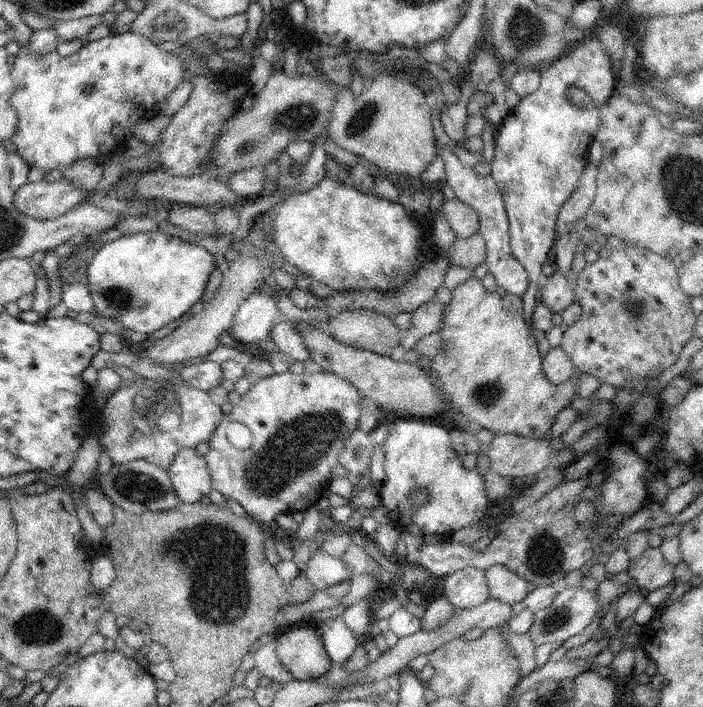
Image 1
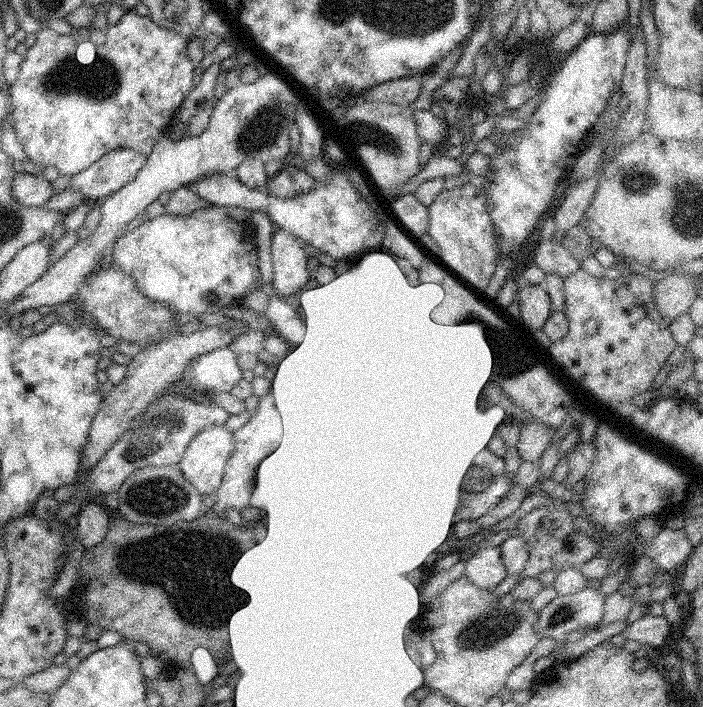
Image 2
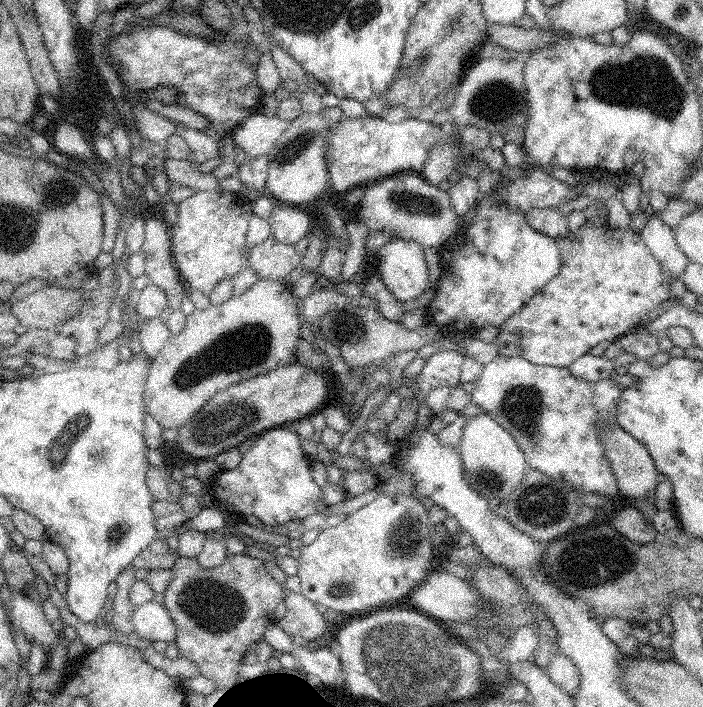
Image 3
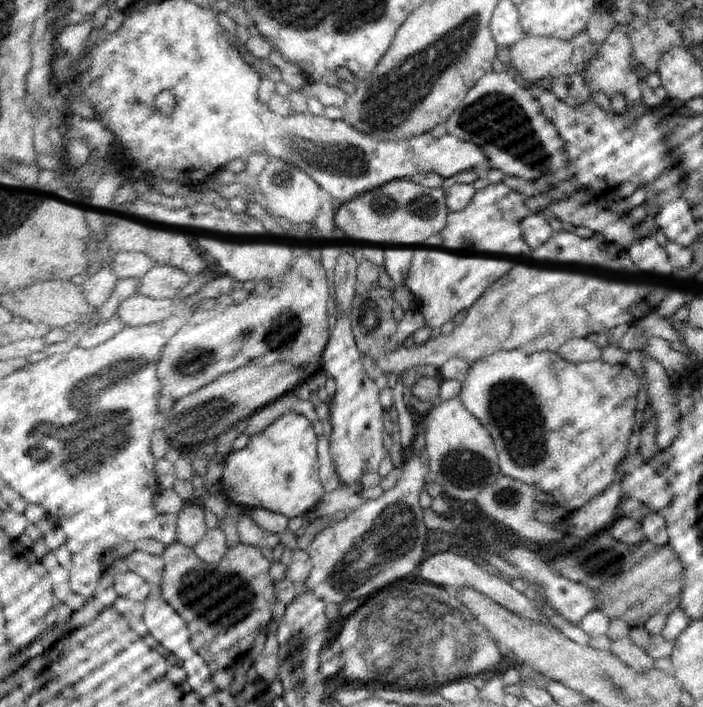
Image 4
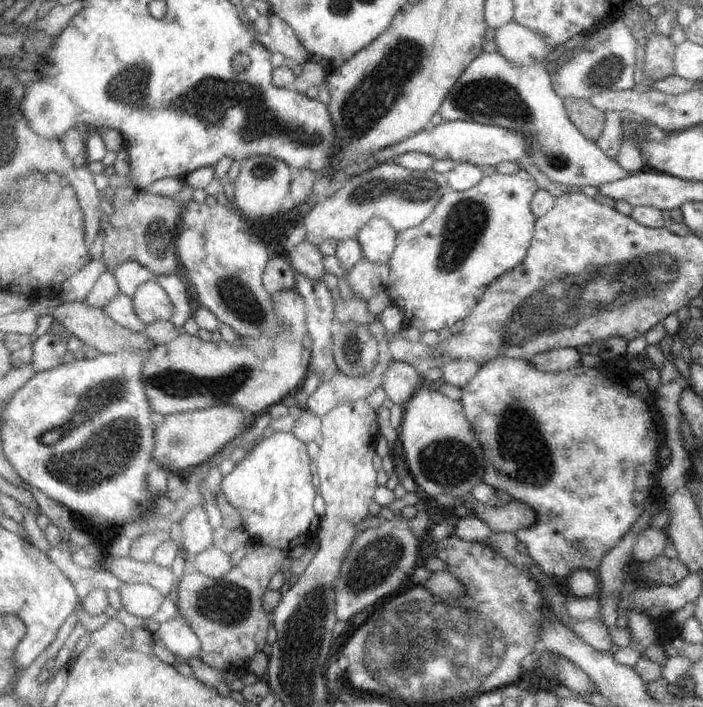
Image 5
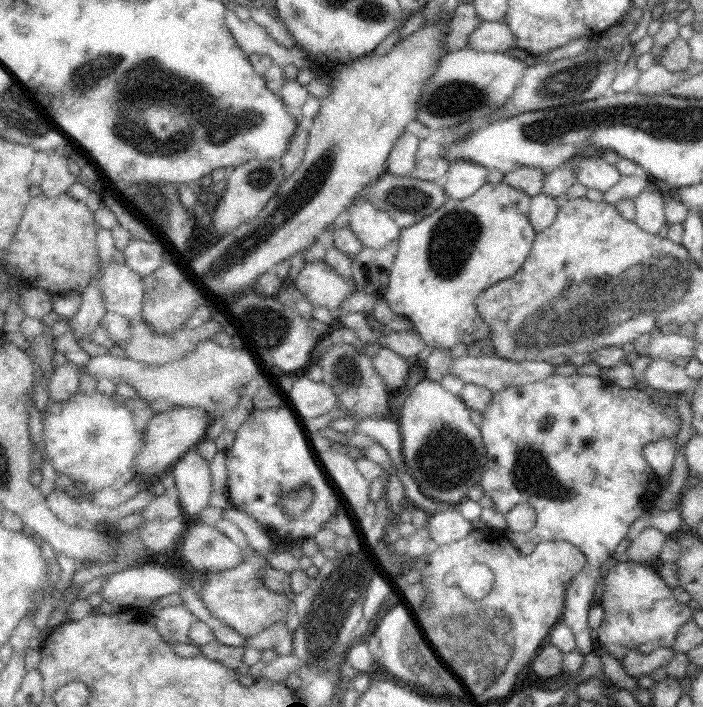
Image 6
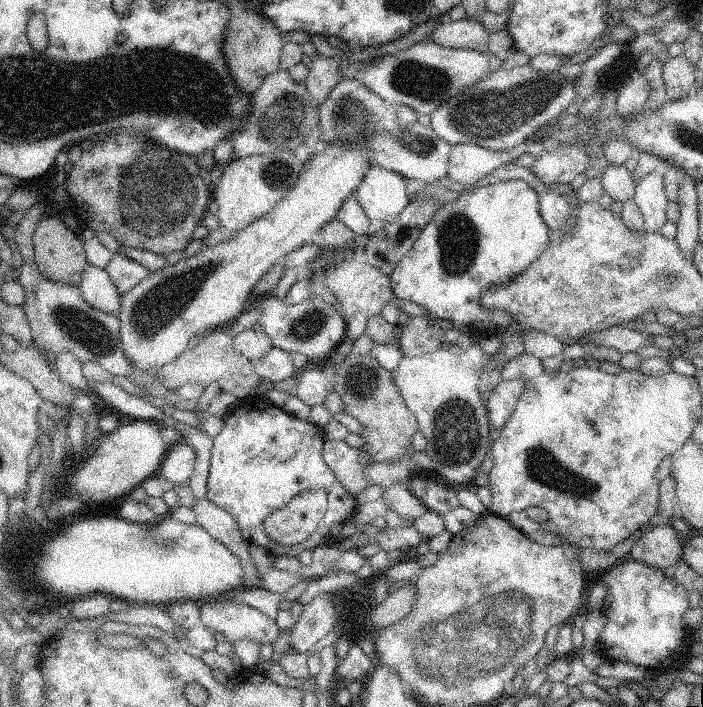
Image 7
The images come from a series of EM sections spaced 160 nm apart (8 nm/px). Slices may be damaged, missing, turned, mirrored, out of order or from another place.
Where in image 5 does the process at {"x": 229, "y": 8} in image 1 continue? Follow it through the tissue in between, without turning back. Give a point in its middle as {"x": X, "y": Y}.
{"x": 500, "y": 8}

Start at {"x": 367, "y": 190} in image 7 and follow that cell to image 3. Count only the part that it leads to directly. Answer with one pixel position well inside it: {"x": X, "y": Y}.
{"x": 403, "y": 264}

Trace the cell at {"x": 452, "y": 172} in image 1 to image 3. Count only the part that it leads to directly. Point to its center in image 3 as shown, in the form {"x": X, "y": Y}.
{"x": 209, "y": 235}

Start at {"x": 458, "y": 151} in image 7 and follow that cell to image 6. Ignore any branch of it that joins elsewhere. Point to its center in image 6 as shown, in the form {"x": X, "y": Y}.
{"x": 465, "y": 178}

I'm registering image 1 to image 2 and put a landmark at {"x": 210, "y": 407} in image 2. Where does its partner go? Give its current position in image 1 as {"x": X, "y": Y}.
{"x": 197, "y": 408}

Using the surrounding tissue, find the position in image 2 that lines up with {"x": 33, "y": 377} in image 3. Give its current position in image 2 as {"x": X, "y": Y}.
{"x": 653, "y": 396}

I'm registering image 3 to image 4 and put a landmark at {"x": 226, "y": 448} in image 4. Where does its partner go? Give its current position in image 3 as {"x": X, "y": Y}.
{"x": 212, "y": 469}

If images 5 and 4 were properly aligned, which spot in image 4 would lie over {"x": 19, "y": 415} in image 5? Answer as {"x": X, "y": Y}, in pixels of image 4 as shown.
{"x": 8, "y": 412}

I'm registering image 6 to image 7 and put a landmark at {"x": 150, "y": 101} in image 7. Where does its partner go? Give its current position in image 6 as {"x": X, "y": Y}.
{"x": 140, "y": 109}

